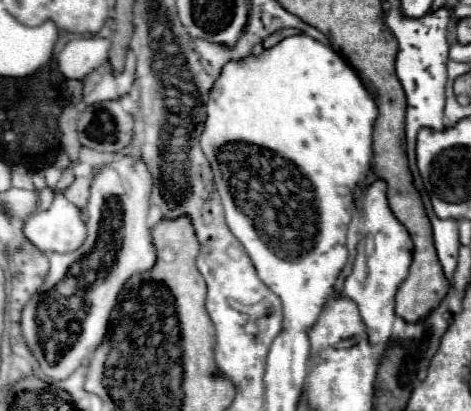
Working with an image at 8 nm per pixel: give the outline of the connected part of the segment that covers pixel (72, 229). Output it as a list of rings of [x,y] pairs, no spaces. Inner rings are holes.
[[[47,170],[47,186],[53,188],[53,202],[47,210],[37,210],[33,212],[29,218],[25,218],[23,222],[23,236],[25,240],[29,240],[37,250],[41,252],[59,252],[59,254],[67,254],[67,252],[73,252],[77,250],[85,236],[87,236],[87,228],[81,220],[81,214],[79,210],[75,208],[75,204],[71,204],[55,186],[57,186],[57,176],[59,172],[57,170]]]

